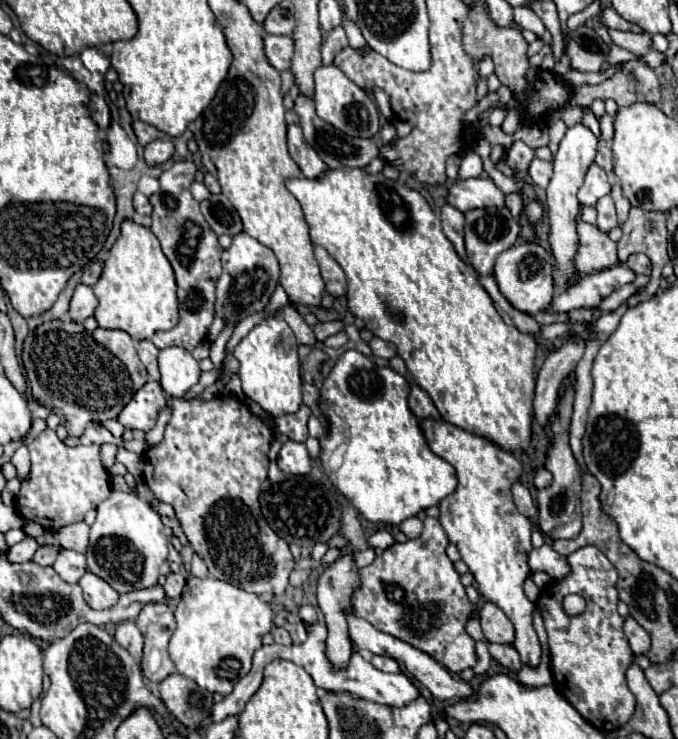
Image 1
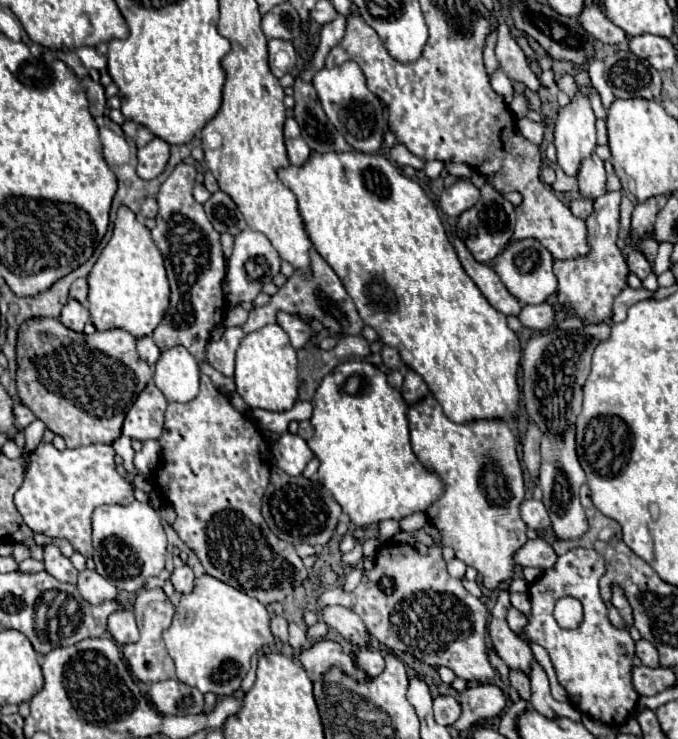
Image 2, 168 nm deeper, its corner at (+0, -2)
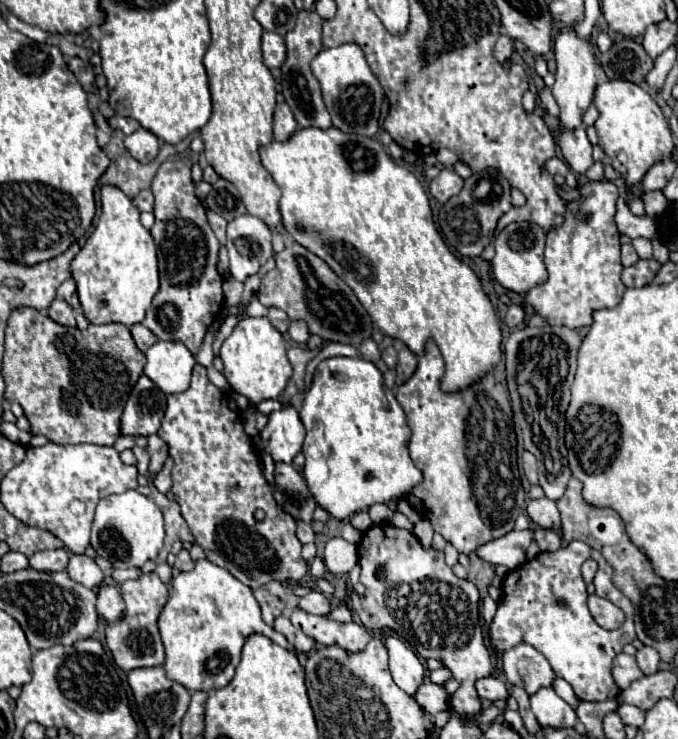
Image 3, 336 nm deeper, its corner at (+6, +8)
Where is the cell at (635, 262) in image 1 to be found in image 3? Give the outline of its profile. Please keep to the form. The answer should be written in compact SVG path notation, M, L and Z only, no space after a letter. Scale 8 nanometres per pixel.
M622 244L622 266L632 266L638 262L638 254L632 244Z

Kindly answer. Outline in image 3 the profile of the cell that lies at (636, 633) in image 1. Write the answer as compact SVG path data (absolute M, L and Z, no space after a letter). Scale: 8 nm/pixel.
M644 646L642 650L636 652L636 660L638 660L638 668L644 672L644 676L656 674L660 668L660 656L656 650Z

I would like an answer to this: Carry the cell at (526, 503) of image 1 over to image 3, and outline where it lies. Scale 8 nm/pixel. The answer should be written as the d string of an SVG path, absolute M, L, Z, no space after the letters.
M540 498L540 500L530 500L528 508L526 508L530 520L546 530L554 530L560 532L562 524L560 524L560 512L556 508L556 504L548 498Z

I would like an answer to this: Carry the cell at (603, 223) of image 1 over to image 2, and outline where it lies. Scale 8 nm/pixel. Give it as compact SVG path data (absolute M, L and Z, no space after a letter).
M608 192L594 202L594 212L586 220L588 240L590 240L590 256L578 260L556 260L554 274L558 278L558 302L566 304L576 312L578 318L590 322L610 322L612 316L612 300L626 286L628 266L626 260L616 246L618 238L618 220L620 220L620 192Z

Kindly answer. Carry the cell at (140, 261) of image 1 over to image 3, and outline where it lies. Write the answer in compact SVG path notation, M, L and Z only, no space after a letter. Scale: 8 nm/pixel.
M110 184L102 186L100 202L102 216L92 236L70 262L70 274L76 282L78 298L88 322L120 322L132 326L144 320L158 290L156 244L152 234L140 222L140 210L136 210L132 200L120 188Z

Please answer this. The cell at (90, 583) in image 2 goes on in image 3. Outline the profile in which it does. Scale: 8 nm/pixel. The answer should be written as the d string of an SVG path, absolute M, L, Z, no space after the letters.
M72 554L66 572L68 572L68 576L70 576L74 582L78 582L78 584L82 584L82 586L86 586L86 588L98 588L98 586L102 584L102 580L104 580L104 572L102 572L102 570L98 568L98 564L96 564L90 556L86 556L86 554L82 554L82 556Z

